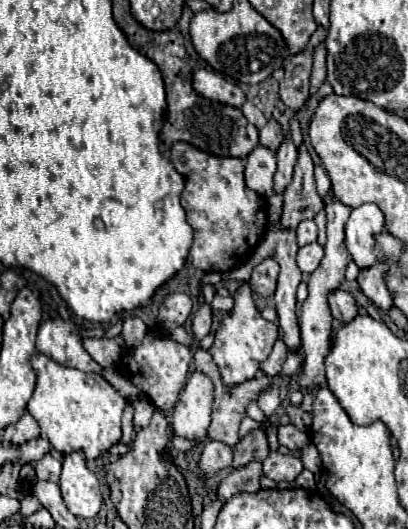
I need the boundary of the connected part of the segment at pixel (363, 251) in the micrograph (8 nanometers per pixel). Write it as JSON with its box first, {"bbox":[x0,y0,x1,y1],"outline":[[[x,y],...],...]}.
{"bbox":[346,203,386,269],"outline":[[[374,203],[352,209],[346,221],[346,247],[358,269],[370,269],[380,261],[386,261],[376,235],[384,229],[384,215]]]}

